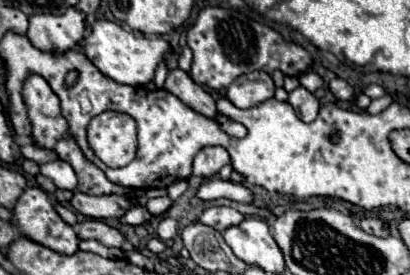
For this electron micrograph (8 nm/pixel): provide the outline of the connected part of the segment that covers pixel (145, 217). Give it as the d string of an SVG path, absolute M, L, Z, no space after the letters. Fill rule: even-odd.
M133 206L133 208L129 208L127 214L121 218L123 224L131 224L131 226L141 226L141 224L145 224L145 222L149 222L149 220L151 220L151 214L149 214L149 210L143 208L143 206Z

